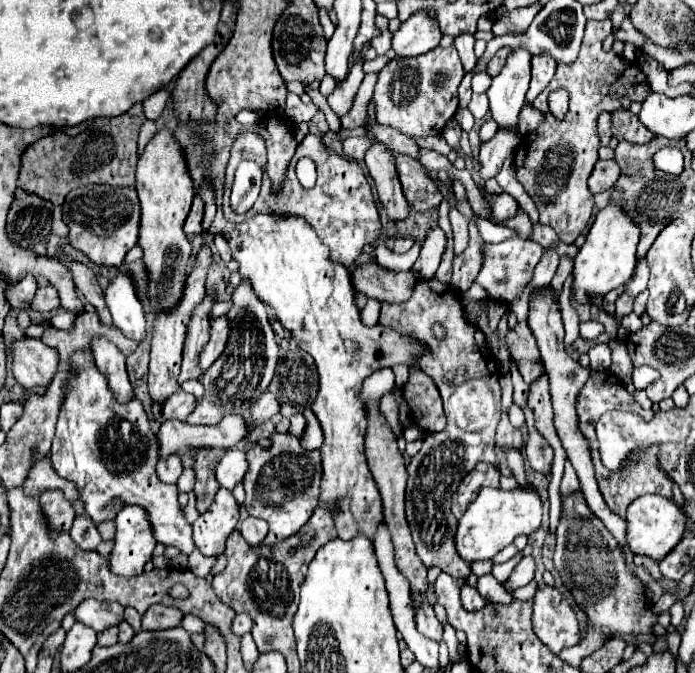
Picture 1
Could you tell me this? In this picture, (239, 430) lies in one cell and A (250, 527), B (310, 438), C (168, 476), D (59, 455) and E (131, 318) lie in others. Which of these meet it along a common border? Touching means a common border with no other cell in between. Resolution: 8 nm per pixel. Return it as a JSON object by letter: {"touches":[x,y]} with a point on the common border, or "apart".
{"A":"apart","B":"apart","C":{"touches":[168,455]},"D":{"touches":[159,444]},"E":"apart"}

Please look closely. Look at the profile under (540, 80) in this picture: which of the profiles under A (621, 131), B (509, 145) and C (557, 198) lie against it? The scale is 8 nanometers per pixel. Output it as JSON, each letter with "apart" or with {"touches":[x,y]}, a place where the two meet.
{"A":"apart","B":"apart","C":{"touches":[546,85]}}

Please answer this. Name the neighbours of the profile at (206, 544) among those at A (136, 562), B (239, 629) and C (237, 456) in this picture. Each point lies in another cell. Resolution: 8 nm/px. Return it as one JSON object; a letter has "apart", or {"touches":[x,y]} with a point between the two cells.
{"A":"apart","B":"apart","C":{"touches":[226,489]}}

